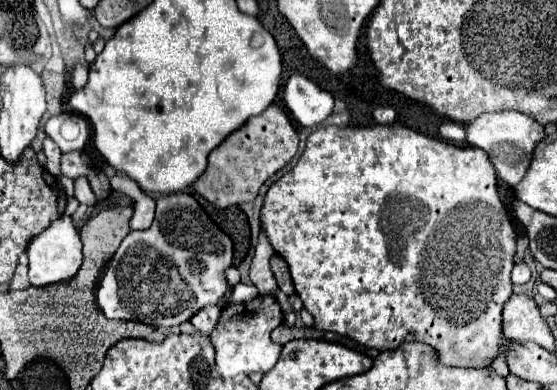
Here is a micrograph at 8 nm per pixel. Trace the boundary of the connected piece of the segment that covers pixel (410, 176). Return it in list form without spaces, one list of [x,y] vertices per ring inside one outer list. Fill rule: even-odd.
[[[376,124],[376,126],[324,126],[308,136],[306,148],[296,166],[284,174],[266,192],[260,224],[270,240],[270,246],[288,262],[296,294],[304,302],[304,308],[314,316],[318,330],[336,332],[348,336],[358,344],[376,348],[380,352],[396,350],[404,342],[424,342],[440,352],[440,358],[448,366],[490,368],[502,346],[502,308],[512,296],[510,272],[514,266],[516,232],[510,216],[498,196],[496,170],[490,164],[486,152],[474,146],[454,146],[444,140],[428,138],[412,128],[400,124]]]

